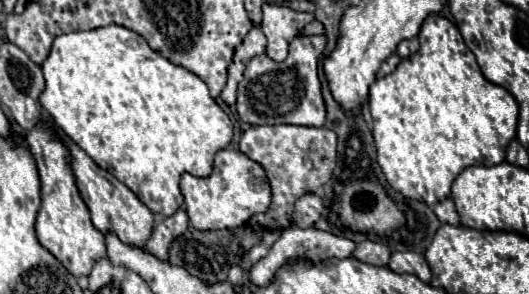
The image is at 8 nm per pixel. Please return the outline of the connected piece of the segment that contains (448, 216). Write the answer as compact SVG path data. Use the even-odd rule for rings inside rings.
M450 198L444 200L444 202L438 202L438 204L434 206L434 214L436 214L438 220L444 222L444 224L452 224L452 226L458 226L458 224L460 224L458 212L456 212L454 202L452 202Z

